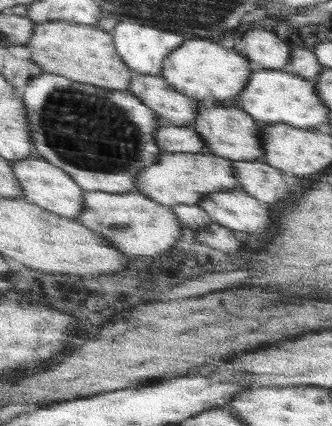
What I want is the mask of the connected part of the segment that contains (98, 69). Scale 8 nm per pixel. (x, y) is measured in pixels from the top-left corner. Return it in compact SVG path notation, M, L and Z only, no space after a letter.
M64 20L37 24L34 37L27 47L32 52L31 59L41 65L46 73L57 73L82 83L124 91L129 89L138 75L116 48L111 25L80 25Z

